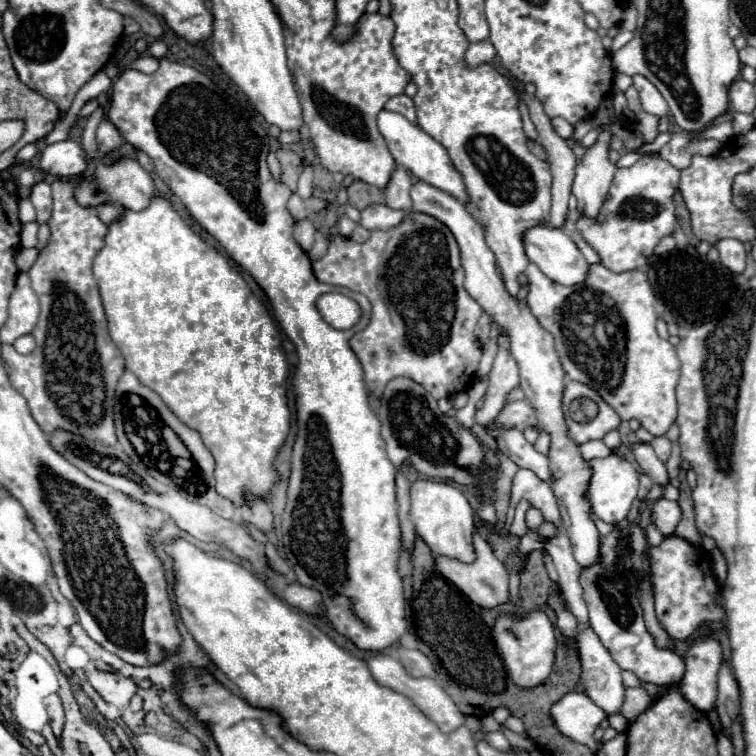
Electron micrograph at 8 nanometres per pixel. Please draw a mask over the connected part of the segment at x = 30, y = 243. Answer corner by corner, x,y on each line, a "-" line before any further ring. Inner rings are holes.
36,221
22,225
22,241
20,241
22,247
36,247
36,243
38,243
36,233
38,233
38,223

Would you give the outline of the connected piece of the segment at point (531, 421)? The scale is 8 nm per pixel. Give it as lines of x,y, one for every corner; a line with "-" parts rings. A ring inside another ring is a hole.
514,401
514,403
508,403
502,413
498,415
500,423
504,423
504,427
516,427
520,431
524,431
526,427
532,427
536,425
536,413
534,409
530,407
528,401

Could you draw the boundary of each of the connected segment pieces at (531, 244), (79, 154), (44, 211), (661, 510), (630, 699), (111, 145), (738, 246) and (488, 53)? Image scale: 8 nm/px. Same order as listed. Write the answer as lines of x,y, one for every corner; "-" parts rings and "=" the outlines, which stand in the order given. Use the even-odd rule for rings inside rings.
534,225
524,233
522,243
526,249
526,257
532,263
536,263
540,267
540,271
544,275
548,275
552,281
556,281
560,285
576,285
576,283
584,281
584,275
588,271
588,261
578,251
578,247
574,245
574,241
570,239
570,235
564,229
550,227
550,225
=
66,139
60,143
48,145
40,155
40,167
46,173
58,175
58,177
80,177
86,171
86,151
82,143
=
46,181
36,183
32,187
30,201
36,207
36,221
46,223
50,219
50,213
52,213
52,189
50,189
50,185
=
656,505
658,515
652,515
652,521
664,535
672,535
680,521
680,515
674,515
672,509
674,509
674,505
=
626,689
626,701
620,713
626,717
628,723
634,723
650,705
652,699
648,699
648,693
644,689
=
102,119
102,123
98,125
96,139
98,139
98,151
100,151
102,155
112,153
114,149
118,149
118,147
124,143
120,131
118,131
108,119
=
720,239
714,245
720,253
720,263
732,273
742,273
746,267
746,249
738,239
=
478,41
478,43
470,43
470,47
464,55
464,61
468,67
478,67
482,63
490,63
494,59
494,55
496,55
496,51
490,41

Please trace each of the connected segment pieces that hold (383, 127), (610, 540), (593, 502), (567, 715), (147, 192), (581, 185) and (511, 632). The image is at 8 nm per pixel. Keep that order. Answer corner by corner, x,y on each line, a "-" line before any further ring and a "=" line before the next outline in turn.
382,109
378,113
378,131
382,133
382,137
386,139
386,145
396,161
396,165
402,165
406,167
408,171
412,171
420,181
426,181
428,185
432,187
438,187
442,191
446,191
448,195
456,197
458,201
462,203
470,203
470,195
466,191
466,185
464,185
464,179
462,175
456,171
456,167
452,165
450,157
448,157
448,151
436,143
428,133
420,131
418,125
412,125
408,123
408,119
404,119
400,113
394,113
394,111
388,111
388,109
=
626,523
622,529
612,529
608,535
600,537
600,557
598,563
582,567
580,585
584,591
584,601
588,605
588,621
602,645
610,651
612,659
624,671
632,671
640,681
655,685
678,684
684,675
684,659
670,649
660,649
652,633
648,633
644,623
644,613
640,605
640,583
642,573
650,573
650,563
646,559
646,535
636,523
=
614,453
604,457
604,459
590,459
590,461
586,461
586,465
592,471
592,477
588,481
588,491
586,491
592,513
606,523
624,521
630,507
632,507
632,501
636,499
636,493
638,493
638,471
636,471
636,467
630,461
626,461
624,457
618,457
=
568,693
558,703
552,705
552,717
556,727
570,739
576,739
582,745
588,745
596,751
598,743
594,741
592,733
606,717
600,707
588,699
584,693
=
122,157
118,161
114,161
112,165
98,165
96,167
96,179
88,181
86,177
82,177
78,181
76,187
76,199
80,205
92,205
96,207
100,201
112,201
118,205
124,205
130,211
142,211
150,205
154,197
154,181
150,177
150,173
146,173
138,161
=
602,131
598,141
586,151
584,159
576,165
576,177
572,183
572,195
578,199
578,213
582,217
598,217
600,207
608,195
608,187
612,183
612,177
616,173
616,165
608,161
608,141
610,141
610,131
=
500,617
494,625
494,641
502,659
508,678
518,687
536,687
552,671
554,649
556,649
556,629
550,621
530,623
530,619
510,619

